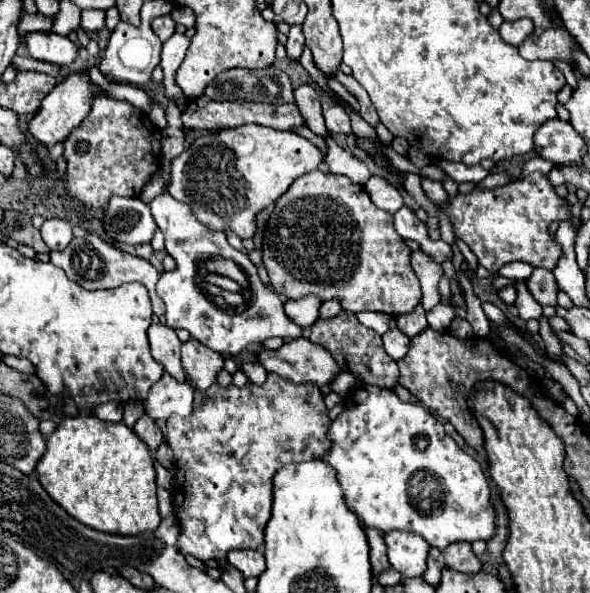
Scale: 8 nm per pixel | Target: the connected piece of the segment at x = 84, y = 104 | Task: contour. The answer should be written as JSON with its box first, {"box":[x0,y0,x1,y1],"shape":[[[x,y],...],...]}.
{"box":[27,73,99,149],"shape":[[[75,73],[65,77],[49,95],[47,99],[43,99],[39,111],[35,113],[35,117],[27,123],[27,131],[33,139],[37,139],[41,145],[45,145],[47,149],[51,149],[53,145],[65,141],[65,137],[87,117],[89,109],[91,109],[91,101],[93,97],[99,95],[99,89],[93,87],[89,83],[89,79],[85,79],[83,75]]]}

